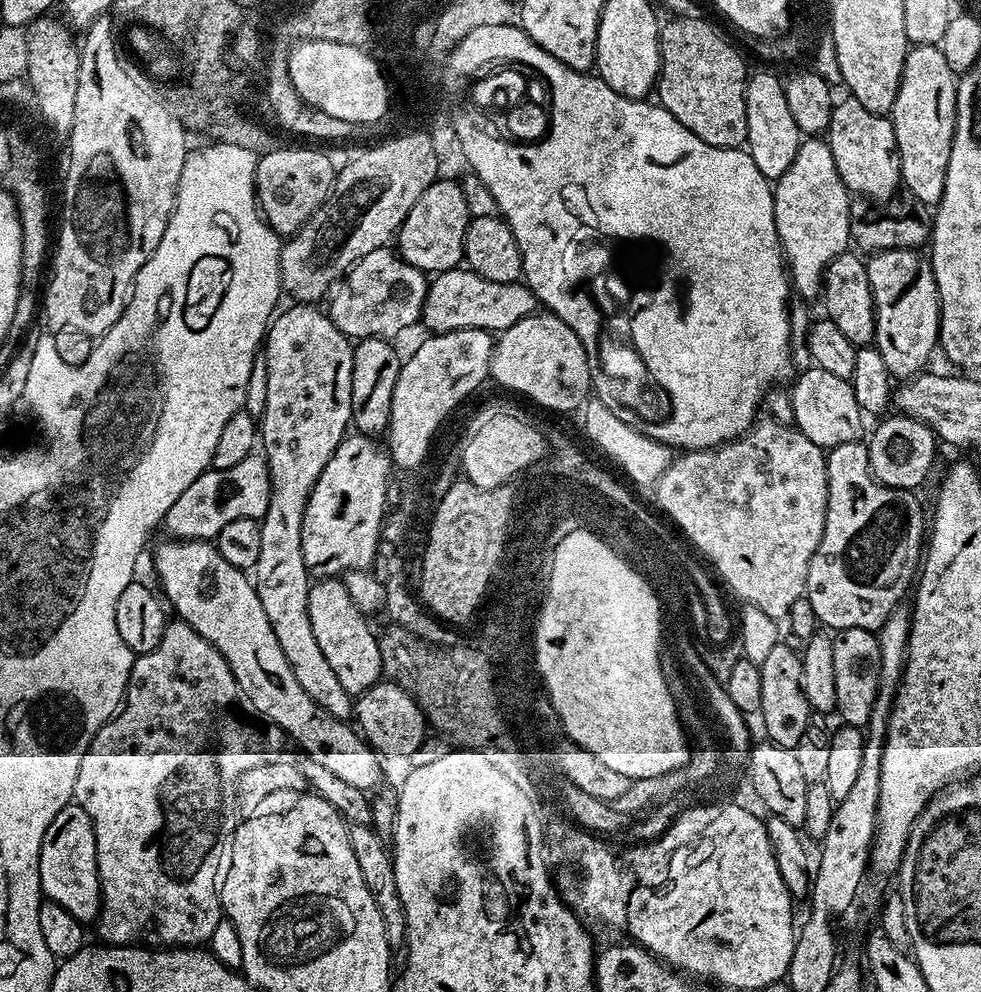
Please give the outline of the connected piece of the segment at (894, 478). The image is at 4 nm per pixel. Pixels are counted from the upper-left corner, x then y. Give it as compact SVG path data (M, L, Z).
M900 412L895 415L881 419L872 436L869 435L867 446L871 472L880 484L913 491L919 489L934 464L938 438L932 428L921 420Z

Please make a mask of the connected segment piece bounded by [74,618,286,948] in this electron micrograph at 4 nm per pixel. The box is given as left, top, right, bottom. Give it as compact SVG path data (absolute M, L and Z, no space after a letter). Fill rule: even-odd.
M176 618L173 621L173 624L171 621L165 627L164 636L154 650L141 652L133 659L128 691L124 693L124 703L116 715L97 730L86 754L82 754L82 766L78 766L78 782L74 782L75 803L80 804L82 810L86 810L96 839L102 905L98 925L100 924L100 936L104 939L101 941L108 946L187 948L207 945L214 934L214 926L218 926L222 918L218 881L221 879L222 865L225 863L226 853L229 851L232 835L236 832L238 823L237 770L244 772L277 759L281 755L280 747L286 743L286 737L277 724L268 724L265 732L260 733L261 721L246 703L226 658L222 658L219 650L210 642L206 642L206 638L202 638L202 634L195 632L185 620Z

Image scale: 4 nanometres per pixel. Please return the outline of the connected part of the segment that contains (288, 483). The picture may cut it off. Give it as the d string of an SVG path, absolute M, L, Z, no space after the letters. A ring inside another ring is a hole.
M292 307L296 308L288 308L284 313L281 311L269 323L266 343L262 348L262 355L266 358L266 410L258 420L258 440L261 445L264 443L262 456L268 465L268 473L272 476L272 493L270 506L264 519L258 524L261 549L254 567L254 583L258 602L262 602L266 618L270 618L274 638L278 638L282 654L286 654L286 662L290 662L290 670L294 670L298 686L302 686L302 690L306 690L306 694L310 694L310 698L314 698L314 702L322 706L322 710L326 710L334 718L348 722L354 716L353 693L348 692L342 682L338 682L338 674L334 674L330 662L326 662L326 654L322 654L322 646L318 646L318 638L314 638L314 626L310 626L310 573L302 558L302 518L318 474L322 474L326 462L330 462L334 450L344 439L352 422L350 374L353 345L349 337L342 335L338 326L334 326L327 314L321 309L319 312L319 307Z

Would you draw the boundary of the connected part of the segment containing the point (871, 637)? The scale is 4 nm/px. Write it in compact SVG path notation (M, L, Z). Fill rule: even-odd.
M842 628L832 636L832 645L836 712L847 727L863 729L880 693L880 641L877 633L867 628Z

